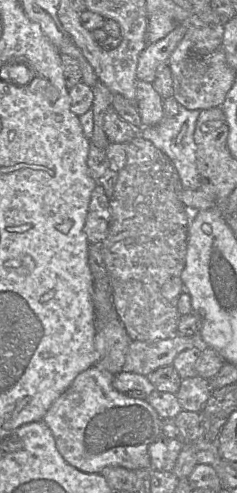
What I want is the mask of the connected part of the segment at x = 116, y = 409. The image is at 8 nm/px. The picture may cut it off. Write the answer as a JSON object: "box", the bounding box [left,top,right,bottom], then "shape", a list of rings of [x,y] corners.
{"box":[43,365,163,473],"shape":[[[96,365],[81,372],[43,418],[64,460],[85,473],[101,473],[108,466],[152,469],[149,447],[163,436],[163,419],[156,410],[146,400],[117,391],[112,384],[114,376]]]}

